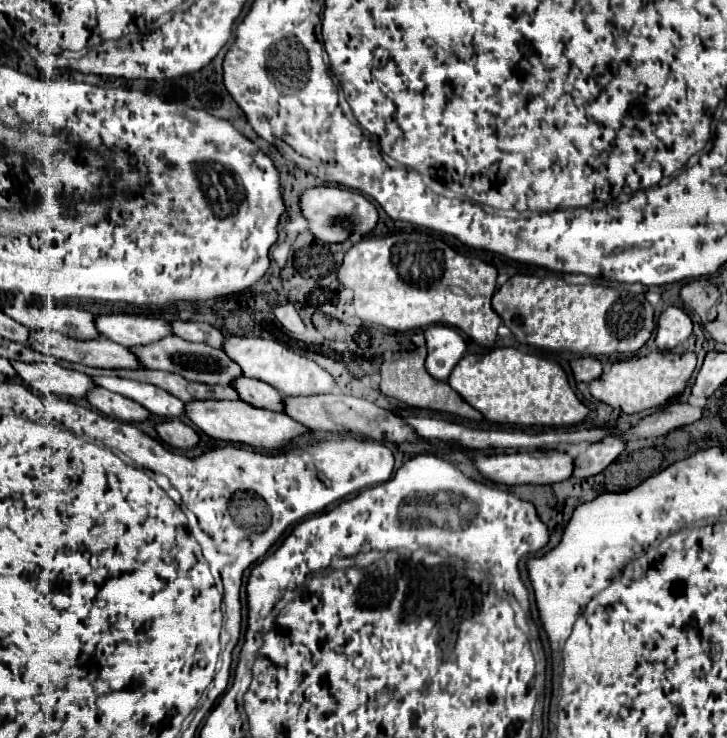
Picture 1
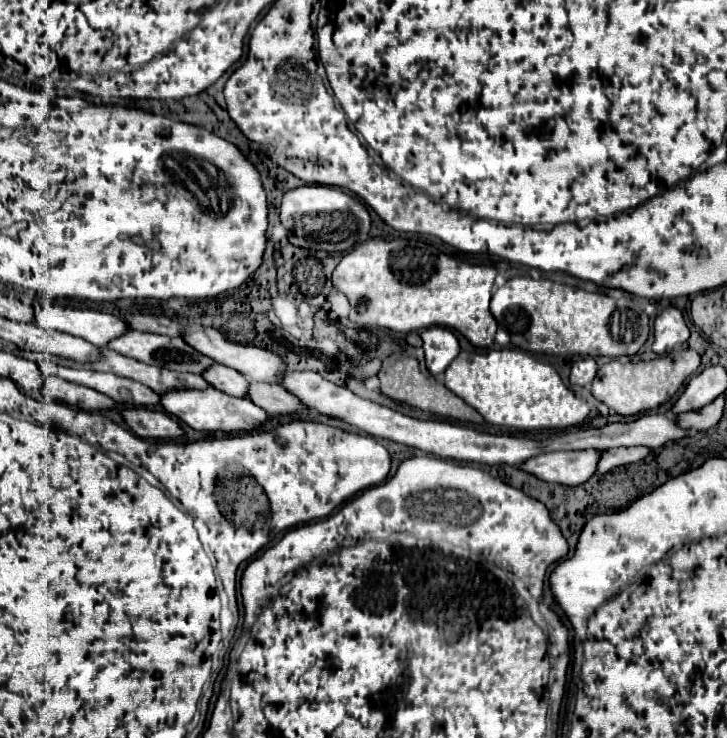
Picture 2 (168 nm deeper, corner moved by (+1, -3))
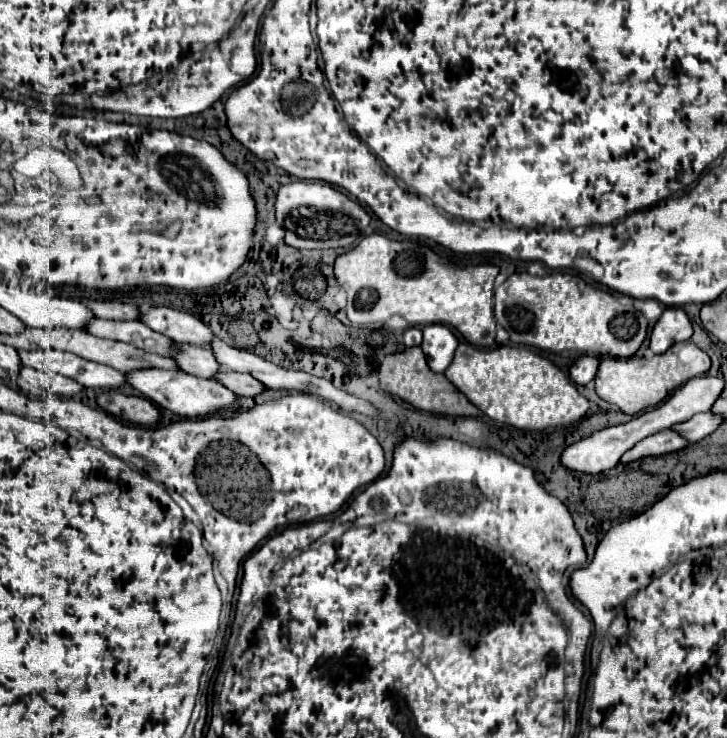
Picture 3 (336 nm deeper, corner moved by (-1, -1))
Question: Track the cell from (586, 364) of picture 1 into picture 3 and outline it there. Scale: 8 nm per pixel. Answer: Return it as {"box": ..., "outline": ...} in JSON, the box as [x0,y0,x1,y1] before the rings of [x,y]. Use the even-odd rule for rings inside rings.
{"box":[569,355,599,385],"outline":[[[581,355],[581,357],[577,357],[573,361],[573,365],[569,369],[569,375],[571,375],[571,379],[577,385],[587,385],[589,381],[595,379],[597,367],[599,367],[599,359],[597,357],[593,357],[593,355]]]}

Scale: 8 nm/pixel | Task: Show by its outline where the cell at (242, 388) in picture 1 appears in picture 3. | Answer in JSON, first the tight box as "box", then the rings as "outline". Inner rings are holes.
{"box":[173,345,221,379],"outline":[[[181,345],[181,353],[173,357],[177,361],[177,367],[185,373],[197,375],[197,377],[209,377],[213,379],[215,373],[221,369],[221,365],[215,361],[213,353],[201,345]]]}

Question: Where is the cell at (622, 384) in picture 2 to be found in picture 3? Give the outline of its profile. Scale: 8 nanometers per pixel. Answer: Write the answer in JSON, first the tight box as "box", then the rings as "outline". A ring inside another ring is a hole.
{"box":[595,341,711,415],"outline":[[[693,341],[687,343],[677,343],[673,345],[667,353],[655,355],[653,359],[603,359],[595,377],[595,391],[597,395],[611,403],[617,405],[623,413],[627,415],[637,415],[639,411],[647,407],[659,405],[663,399],[669,397],[671,391],[681,387],[685,381],[705,375],[711,367],[711,359],[705,351],[701,351]]]}

